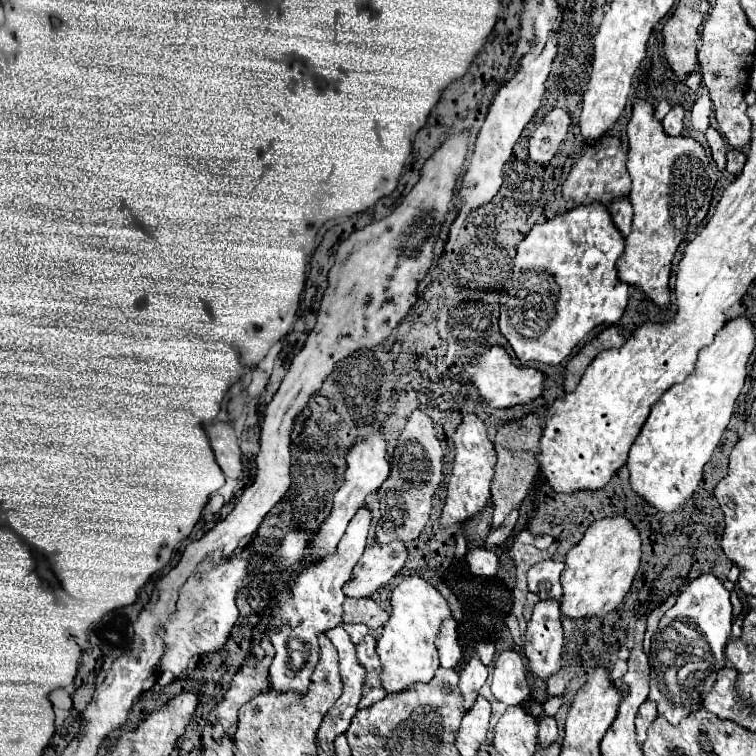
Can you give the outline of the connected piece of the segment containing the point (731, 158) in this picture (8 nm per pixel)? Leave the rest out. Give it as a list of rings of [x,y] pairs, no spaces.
[[[731,149],[729,153],[727,153],[727,171],[729,173],[737,173],[741,167],[745,165],[745,155],[741,153],[741,151],[737,151],[737,149]]]

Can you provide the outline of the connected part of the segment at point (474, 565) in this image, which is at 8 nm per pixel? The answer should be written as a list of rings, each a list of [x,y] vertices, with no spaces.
[[[471,549],[465,559],[467,559],[467,565],[473,575],[487,577],[487,579],[497,575],[497,569],[499,569],[497,553],[489,551],[489,549]]]

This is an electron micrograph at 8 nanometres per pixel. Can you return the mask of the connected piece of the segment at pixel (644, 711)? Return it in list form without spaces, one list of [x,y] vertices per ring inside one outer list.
[[[645,701],[645,703],[639,707],[639,715],[635,717],[635,733],[637,733],[639,745],[643,745],[645,733],[647,733],[647,729],[649,729],[649,725],[655,721],[655,717],[657,717],[657,707],[655,707],[655,703]]]

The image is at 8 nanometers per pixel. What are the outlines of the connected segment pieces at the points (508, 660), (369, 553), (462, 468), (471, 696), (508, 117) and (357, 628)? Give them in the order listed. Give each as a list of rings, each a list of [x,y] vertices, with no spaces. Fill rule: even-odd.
[[[503,651],[491,673],[491,693],[505,705],[519,705],[529,697],[527,669],[517,651]]]
[[[401,541],[389,545],[371,545],[365,549],[363,557],[353,569],[351,579],[345,583],[343,593],[347,597],[371,597],[375,591],[383,589],[403,567],[407,549]]]
[[[465,415],[459,429],[455,431],[453,443],[455,443],[455,461],[453,461],[453,473],[447,485],[445,507],[441,513],[441,529],[449,529],[455,523],[469,521],[471,517],[483,513],[491,501],[489,485],[493,479],[495,449],[487,437],[483,421],[477,419],[475,415]]]
[[[473,655],[473,657],[467,661],[467,665],[461,669],[459,691],[461,691],[463,699],[465,699],[465,703],[463,703],[465,711],[469,711],[469,709],[473,707],[473,703],[475,703],[475,699],[477,699],[477,695],[479,695],[479,689],[481,689],[481,687],[485,685],[485,681],[487,681],[487,675],[489,675],[489,671],[487,671],[487,667],[479,661],[477,655]]]
[[[553,31],[545,49],[539,55],[527,55],[521,59],[521,67],[519,67],[519,79],[507,83],[499,95],[495,97],[495,103],[491,105],[485,123],[477,135],[475,141],[475,151],[469,163],[467,173],[463,175],[463,185],[459,187],[459,201],[457,201],[457,213],[467,211],[473,213],[475,209],[487,205],[493,201],[493,197],[497,195],[497,191],[501,189],[503,183],[503,165],[509,161],[513,145],[517,143],[517,139],[521,137],[521,131],[525,129],[525,125],[533,119],[535,111],[541,105],[541,97],[545,93],[545,81],[551,69],[551,61],[557,53],[557,33]]]
[[[357,623],[357,625],[343,625],[343,627],[347,629],[347,633],[351,635],[351,641],[353,641],[355,645],[367,635],[367,627],[361,625],[361,623]]]

